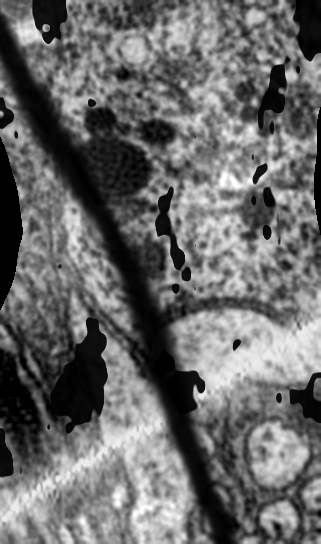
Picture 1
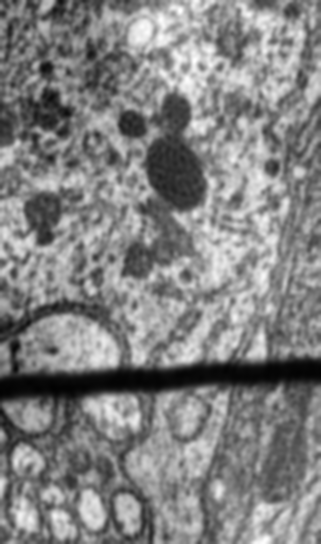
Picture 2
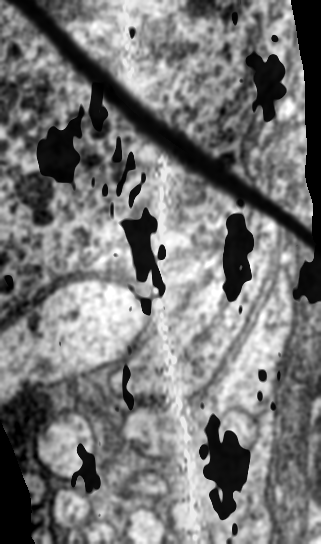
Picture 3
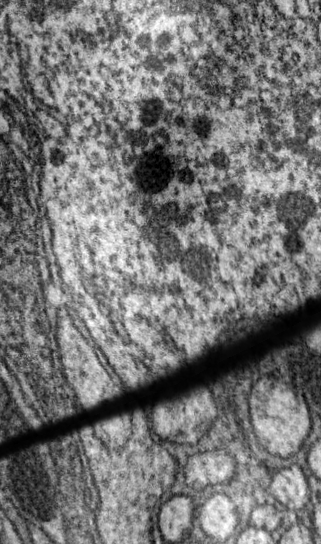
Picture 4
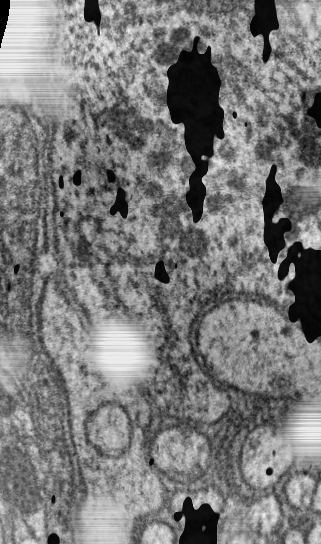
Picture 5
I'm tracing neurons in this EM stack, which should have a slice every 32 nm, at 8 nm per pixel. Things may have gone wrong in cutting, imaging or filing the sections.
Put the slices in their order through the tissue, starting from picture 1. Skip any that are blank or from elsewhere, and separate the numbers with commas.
1, 2, 3, 4, 5

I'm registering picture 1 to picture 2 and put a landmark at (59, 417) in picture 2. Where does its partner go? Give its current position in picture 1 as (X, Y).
(242, 464)

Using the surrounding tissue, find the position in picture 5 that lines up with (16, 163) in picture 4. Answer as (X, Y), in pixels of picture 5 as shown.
(31, 134)

